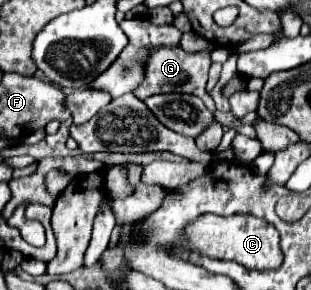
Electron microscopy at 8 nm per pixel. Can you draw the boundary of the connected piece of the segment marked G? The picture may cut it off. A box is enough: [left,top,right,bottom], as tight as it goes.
[132,45,214,113]

